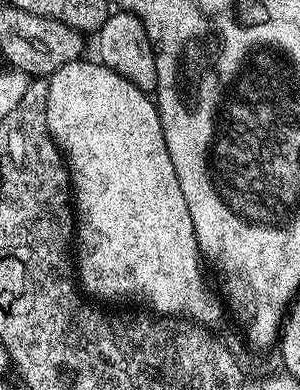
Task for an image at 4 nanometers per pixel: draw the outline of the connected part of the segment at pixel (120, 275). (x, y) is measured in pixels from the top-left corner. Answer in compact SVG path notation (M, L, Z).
M80 61L70 63L57 69L47 79L49 97L47 98L47 124L49 133L55 140L67 165L73 188L73 210L77 216L75 235L77 236L77 283L92 300L95 299L131 299L136 295L148 303L150 310L162 313L167 317L182 317L200 325L212 325L225 312L225 303L218 294L211 292L207 279L203 276L204 260L199 254L199 242L193 225L193 217L189 217L189 205L185 201L185 193L181 193L181 181L177 181L177 169L173 169L173 157L169 157L169 145L165 145L165 133L161 125L159 108L152 96L146 91L137 89L133 81L125 81L113 69L104 67L98 61Z

